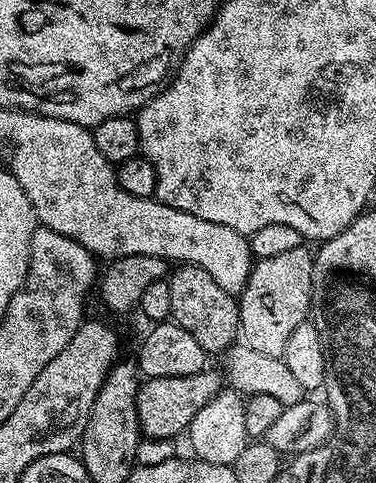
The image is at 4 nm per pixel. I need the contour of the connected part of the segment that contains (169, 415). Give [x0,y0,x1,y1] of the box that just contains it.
[136,367,222,438]

